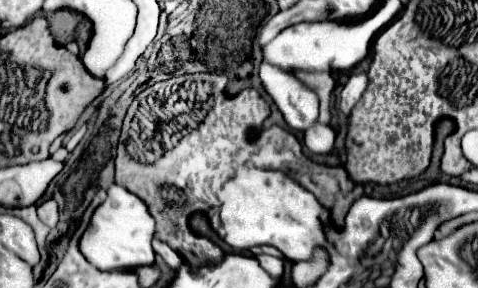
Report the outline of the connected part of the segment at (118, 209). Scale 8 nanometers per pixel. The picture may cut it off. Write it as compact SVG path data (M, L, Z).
M111 185L105 203L97 207L97 211L91 217L89 229L81 237L81 253L101 271L153 265L156 257L151 249L153 233L155 233L155 219L151 217L147 205L127 189Z

